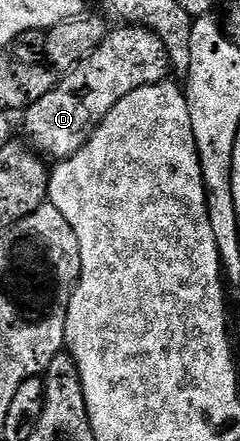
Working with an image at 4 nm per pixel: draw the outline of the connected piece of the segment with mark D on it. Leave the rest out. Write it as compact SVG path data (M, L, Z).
M122 24L119 27L119 30L111 29L103 42L71 74L55 81L52 92L48 92L44 100L36 100L36 104L26 107L25 137L39 155L53 160L72 157L84 148L104 116L108 116L128 92L167 81L169 74L166 73L171 73L172 67L160 39L143 26Z

